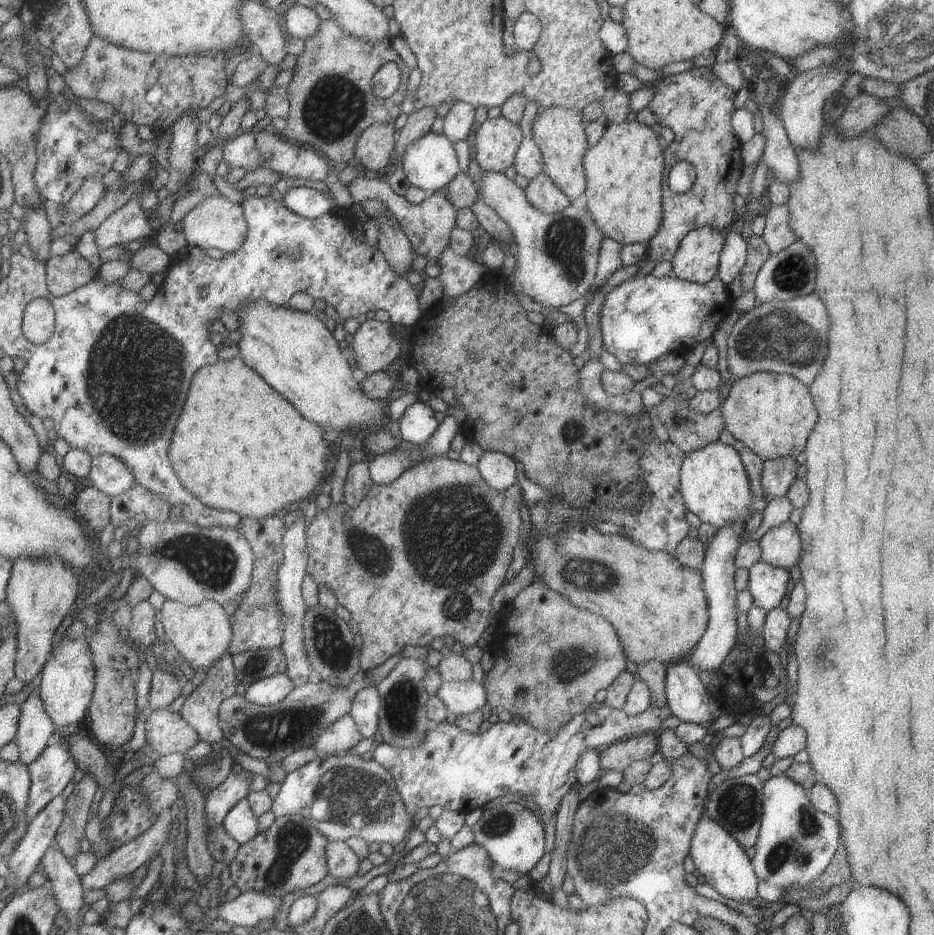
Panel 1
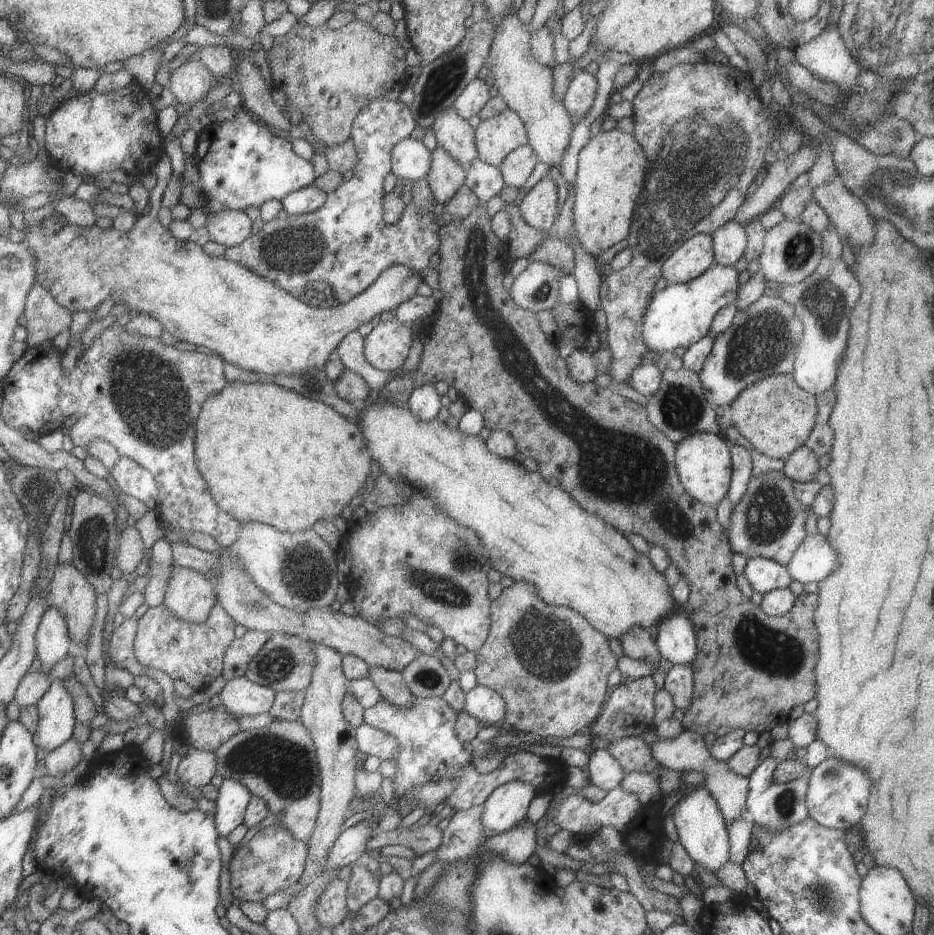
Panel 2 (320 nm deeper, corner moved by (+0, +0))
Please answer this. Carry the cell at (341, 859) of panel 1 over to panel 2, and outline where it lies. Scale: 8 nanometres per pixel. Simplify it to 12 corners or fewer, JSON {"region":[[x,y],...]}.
{"region":[[273,719],[214,750],[306,844],[320,774],[309,731]]}

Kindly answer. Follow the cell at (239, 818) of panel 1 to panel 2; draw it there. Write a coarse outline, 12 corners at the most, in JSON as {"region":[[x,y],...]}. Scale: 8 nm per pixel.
{"region":[[223,779],[213,818],[218,836],[242,824],[252,794]]}

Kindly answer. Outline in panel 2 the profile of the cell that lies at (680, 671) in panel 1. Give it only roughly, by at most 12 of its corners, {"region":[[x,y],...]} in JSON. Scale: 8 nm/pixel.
{"region":[[685,611],[654,626],[662,658],[689,665],[697,648]]}

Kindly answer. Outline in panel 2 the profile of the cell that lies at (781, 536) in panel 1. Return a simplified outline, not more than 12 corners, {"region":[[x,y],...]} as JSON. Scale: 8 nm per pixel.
{"region":[[806,535],[785,568],[818,583],[837,566],[825,535]]}

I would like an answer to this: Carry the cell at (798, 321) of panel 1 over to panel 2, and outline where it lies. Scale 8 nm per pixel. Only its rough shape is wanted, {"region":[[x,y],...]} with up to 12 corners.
{"region":[[841,240],[780,296],[802,322],[790,374],[809,394],[835,382],[859,284]]}

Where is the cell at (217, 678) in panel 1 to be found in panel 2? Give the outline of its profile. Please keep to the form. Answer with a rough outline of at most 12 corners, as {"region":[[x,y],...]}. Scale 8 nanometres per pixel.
{"region":[[163,604],[136,620],[133,654],[203,691],[235,625],[217,604],[199,624]]}

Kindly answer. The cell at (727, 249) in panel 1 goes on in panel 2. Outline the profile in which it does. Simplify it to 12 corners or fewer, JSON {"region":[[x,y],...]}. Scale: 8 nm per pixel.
{"region":[[744,224],[711,232],[714,262],[733,267],[744,254]]}

